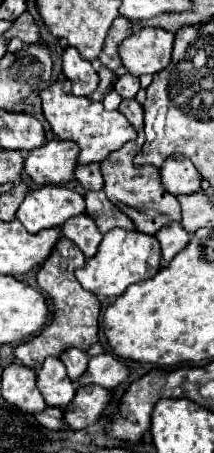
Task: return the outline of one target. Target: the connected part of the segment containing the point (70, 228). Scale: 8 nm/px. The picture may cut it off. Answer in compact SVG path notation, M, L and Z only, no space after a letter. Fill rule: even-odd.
M79 214L75 218L69 218L69 222L63 224L63 234L65 234L65 238L73 240L87 258L91 258L97 252L101 240L103 240L93 218L87 214Z

